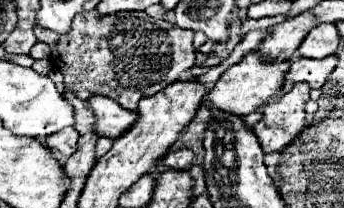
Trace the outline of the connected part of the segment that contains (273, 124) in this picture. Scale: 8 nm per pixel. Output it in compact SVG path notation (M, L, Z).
M294 84L290 92L264 106L262 122L254 124L264 152L286 148L306 126L304 106L310 100L308 84Z

